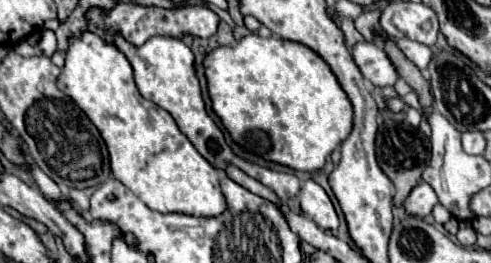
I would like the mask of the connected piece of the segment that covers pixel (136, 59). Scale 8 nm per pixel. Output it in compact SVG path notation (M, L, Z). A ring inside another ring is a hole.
M102 31L100 37L106 43L112 43L114 47L118 47L128 57L128 61L130 61L130 65L134 69L134 79L136 79L140 95L144 99L156 103L158 107L166 109L174 117L178 129L192 141L192 145L198 149L198 153L206 161L210 161L212 167L224 169L228 163L232 163L232 165L240 167L244 173L248 173L250 177L258 179L262 185L266 185L272 191L276 191L282 201L288 201L288 199L298 195L300 181L298 181L298 177L294 173L280 173L280 171L258 167L254 163L248 163L248 161L236 157L230 151L230 147L224 141L222 131L216 127L212 117L206 113L202 93L200 93L200 83L198 83L196 71L194 71L194 55L192 55L190 47L186 47L180 39L176 39L176 37L150 37L144 45L136 47L130 41L126 41L122 37L122 33L118 33L118 31L114 31L112 35Z

